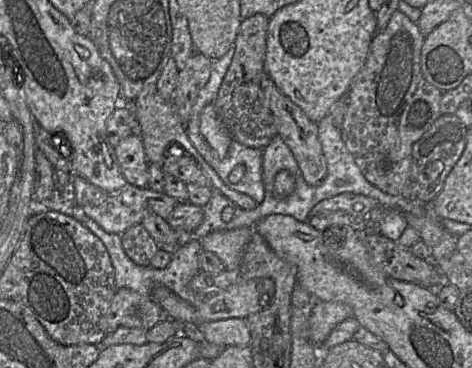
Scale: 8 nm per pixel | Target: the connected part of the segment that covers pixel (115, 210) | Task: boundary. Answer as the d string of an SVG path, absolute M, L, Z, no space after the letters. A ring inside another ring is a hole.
M76 175L73 177L73 192L76 204L88 217L93 219L104 231L120 235L131 226L142 223L148 212L167 219L180 203L164 192L156 192L149 187L140 188L130 184L117 192L110 193Z

